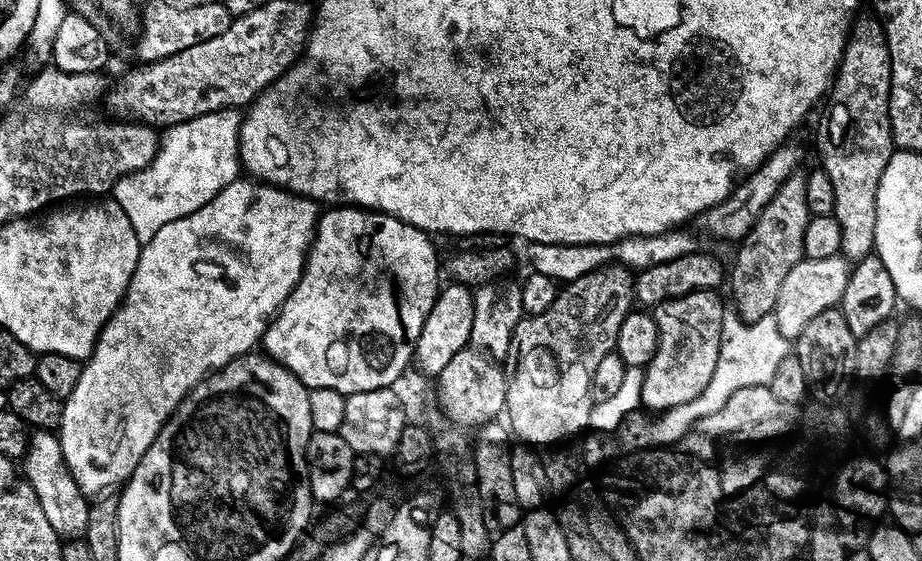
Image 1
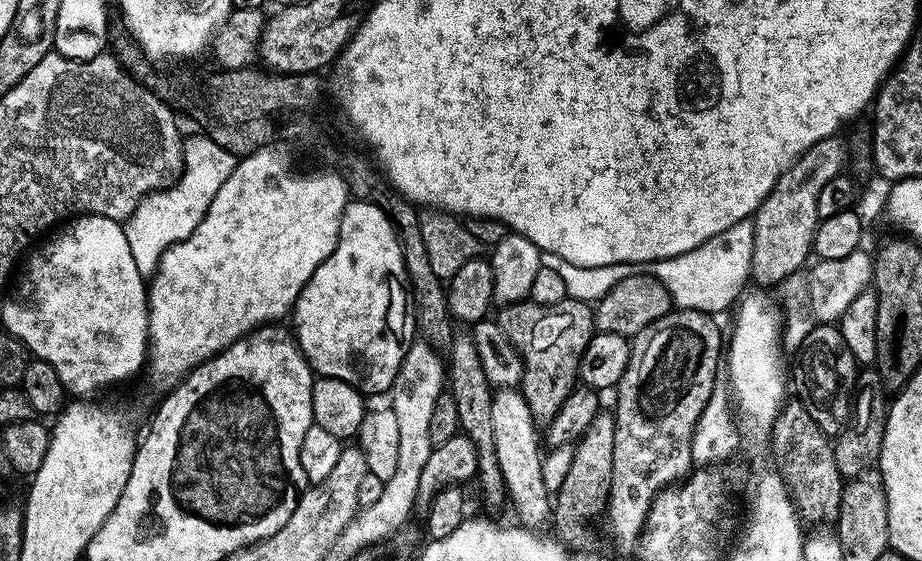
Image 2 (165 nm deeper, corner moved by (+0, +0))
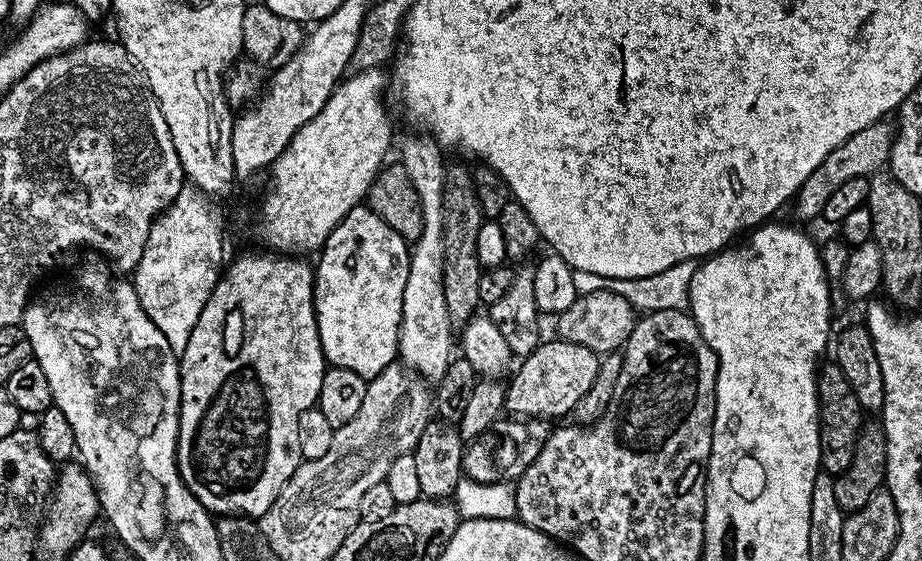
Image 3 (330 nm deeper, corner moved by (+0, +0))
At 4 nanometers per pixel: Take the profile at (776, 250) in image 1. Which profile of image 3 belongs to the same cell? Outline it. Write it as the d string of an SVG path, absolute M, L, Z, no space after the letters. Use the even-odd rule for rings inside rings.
M882 119L877 124L866 126L866 130L846 138L846 142L842 142L842 146L838 146L830 154L826 154L826 158L822 158L822 166L818 166L818 170L814 170L814 174L810 174L810 178L806 178L806 182L802 182L799 192L794 197L797 218L812 220L815 216L819 217L824 211L827 200L830 199L830 194L834 194L834 190L838 190L838 186L842 186L842 182L855 176L871 178L881 171L887 165L893 135L893 125L887 119Z

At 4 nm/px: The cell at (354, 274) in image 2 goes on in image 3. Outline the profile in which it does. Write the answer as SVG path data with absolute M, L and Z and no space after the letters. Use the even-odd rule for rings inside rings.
M361 206L338 222L318 259L314 264L314 299L325 361L331 367L354 370L354 374L365 378L382 374L398 356L409 241L403 240L371 208Z

